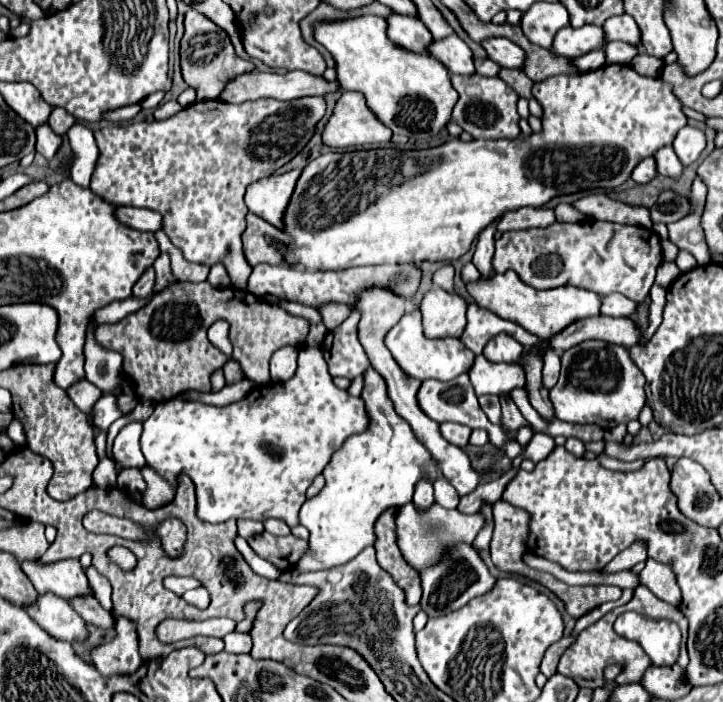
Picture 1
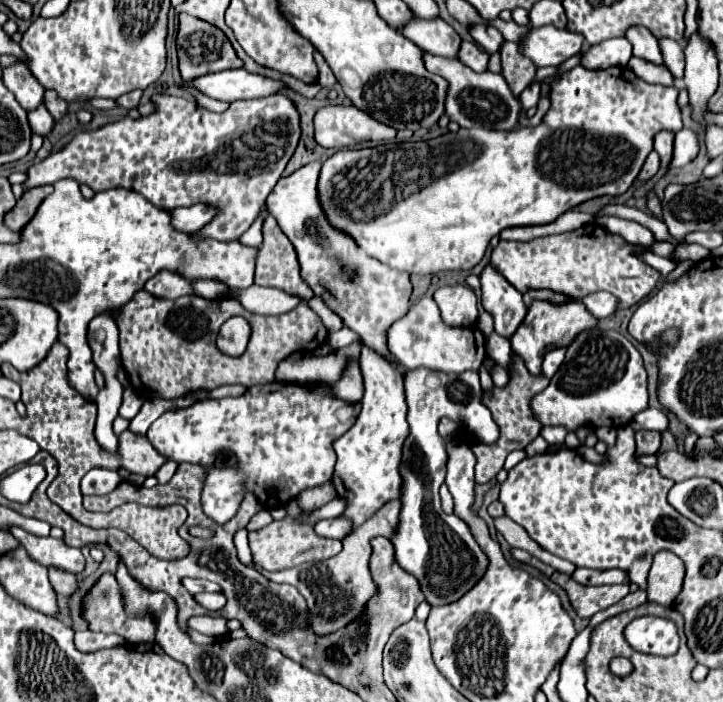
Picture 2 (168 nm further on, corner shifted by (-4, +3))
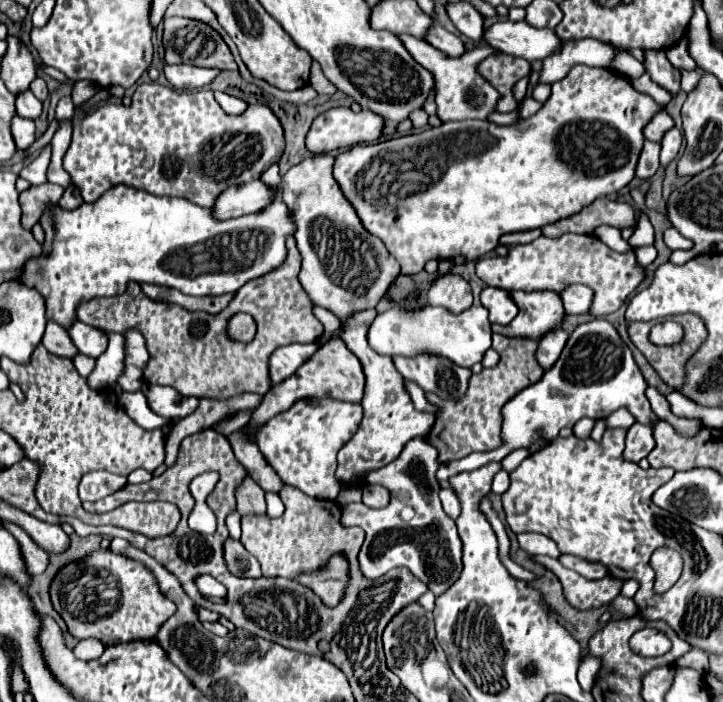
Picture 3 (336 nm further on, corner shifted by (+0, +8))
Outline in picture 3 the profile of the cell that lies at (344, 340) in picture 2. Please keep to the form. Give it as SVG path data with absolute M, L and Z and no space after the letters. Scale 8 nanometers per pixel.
M423 306L419 310L391 308L377 314L369 328L369 346L385 356L443 356L457 366L471 368L481 362L483 354L491 348L491 322L487 320L487 310L483 306L471 306L467 312L451 314L443 308Z

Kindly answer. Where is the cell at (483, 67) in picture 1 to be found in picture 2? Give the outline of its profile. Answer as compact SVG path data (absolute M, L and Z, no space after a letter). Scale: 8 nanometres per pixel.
M461 41L459 47L459 57L457 57L463 65L467 65L473 71L485 71L487 69L487 61L489 61L489 53L485 53L483 49L479 49L475 43L469 41Z

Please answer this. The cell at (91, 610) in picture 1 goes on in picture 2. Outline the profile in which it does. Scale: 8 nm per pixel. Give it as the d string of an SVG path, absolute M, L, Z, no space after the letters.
M49 569L49 581L55 593L69 597L77 589L77 581L73 573L63 573L61 569Z

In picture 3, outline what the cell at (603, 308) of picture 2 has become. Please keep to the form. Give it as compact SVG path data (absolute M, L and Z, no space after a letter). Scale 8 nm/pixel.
M581 284L567 286L561 294L567 314L587 314L593 304L593 290Z

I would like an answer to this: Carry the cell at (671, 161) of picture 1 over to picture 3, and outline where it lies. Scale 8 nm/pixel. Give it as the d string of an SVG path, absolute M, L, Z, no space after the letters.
M659 112L649 124L647 124L647 128L645 128L645 138L647 140L651 140L651 142L661 142L663 140L663 134L667 132L667 130L671 130L673 128L673 120L671 120L671 116L667 114L667 112Z

